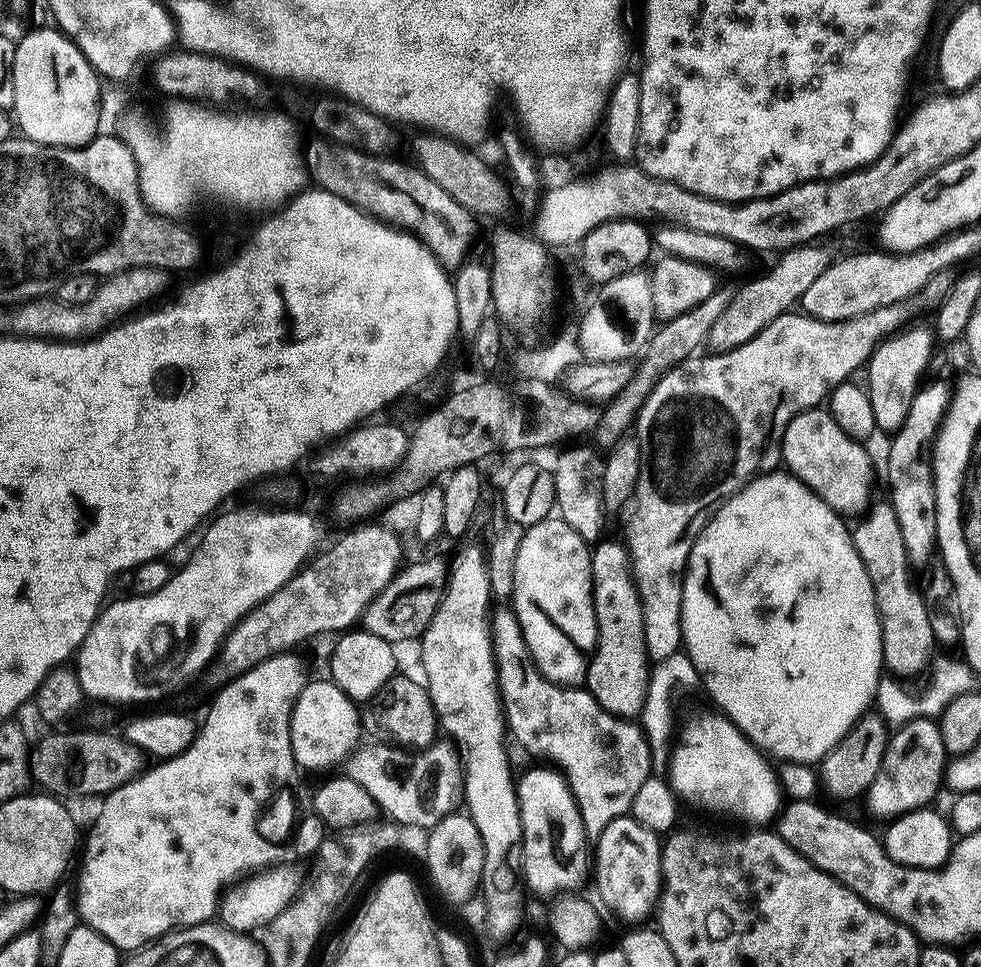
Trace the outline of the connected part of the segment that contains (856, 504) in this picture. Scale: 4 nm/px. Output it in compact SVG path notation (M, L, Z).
M817 406L800 412L784 428L783 467L797 476L810 491L822 498L841 517L859 517L869 511L872 498L872 460L861 441L842 434L827 407Z

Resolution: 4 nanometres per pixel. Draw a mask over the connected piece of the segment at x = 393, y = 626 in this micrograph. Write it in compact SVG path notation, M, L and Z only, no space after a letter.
M432 556L399 569L395 578L367 605L362 615L365 631L377 634L388 643L418 638L428 627L441 602L447 584L448 562Z

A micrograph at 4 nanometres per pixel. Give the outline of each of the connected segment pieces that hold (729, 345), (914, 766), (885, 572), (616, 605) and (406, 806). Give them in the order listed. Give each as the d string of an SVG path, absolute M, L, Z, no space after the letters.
M801 246L789 248L783 253L784 256L777 262L776 266L766 275L760 276L757 280L752 280L749 284L744 284L735 293L728 297L728 303L724 305L724 311L712 321L706 339L713 353L729 352L732 348L742 346L750 342L766 327L774 318L783 316L785 312L793 307L806 294L810 287L810 282L822 274L830 263L830 256L827 256L816 246Z
M919 718L906 722L902 727L891 733L886 754L882 758L882 766L878 766L878 774L874 782L868 787L866 801L868 808L876 816L888 816L895 818L904 815L905 812L912 812L916 808L922 808L933 803L940 784L942 788L942 775L946 770L946 753L940 725L932 718Z
M878 502L860 522L857 528L851 529L852 541L858 550L858 558L862 558L866 566L866 574L870 574L876 599L876 612L880 616L884 668L897 678L916 676L923 668L925 671L931 665L938 645L934 638L934 630L930 626L923 595L918 588L916 590L912 586L914 574L908 563L906 546L902 543L902 530L898 527L898 518L891 503Z
M606 540L591 549L596 651L588 662L586 688L610 714L621 718L636 718L644 709L650 675L642 608L636 594L636 583L632 581L627 549L623 543L616 541L615 544L612 540Z
M374 742L365 748L357 747L347 757L346 775L374 798L377 809L384 812L397 825L409 824L412 828L431 830L439 820L457 811L456 803L462 800L462 759L461 753L455 756L440 756L424 750L417 756L403 750L399 756L384 752L384 742Z

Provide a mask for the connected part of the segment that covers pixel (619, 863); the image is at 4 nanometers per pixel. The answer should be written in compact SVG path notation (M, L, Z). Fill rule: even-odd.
M631 815L619 816L614 822L610 822L610 826L606 826L602 830L602 834L596 841L594 841L594 876L596 872L596 892L600 895L599 903L609 908L614 915L620 920L642 920L644 922L648 915L653 915L654 909L657 907L660 893L662 891L662 877L660 875L660 849L662 847L662 840L657 833L651 832L646 826L642 826L637 820L633 820Z

